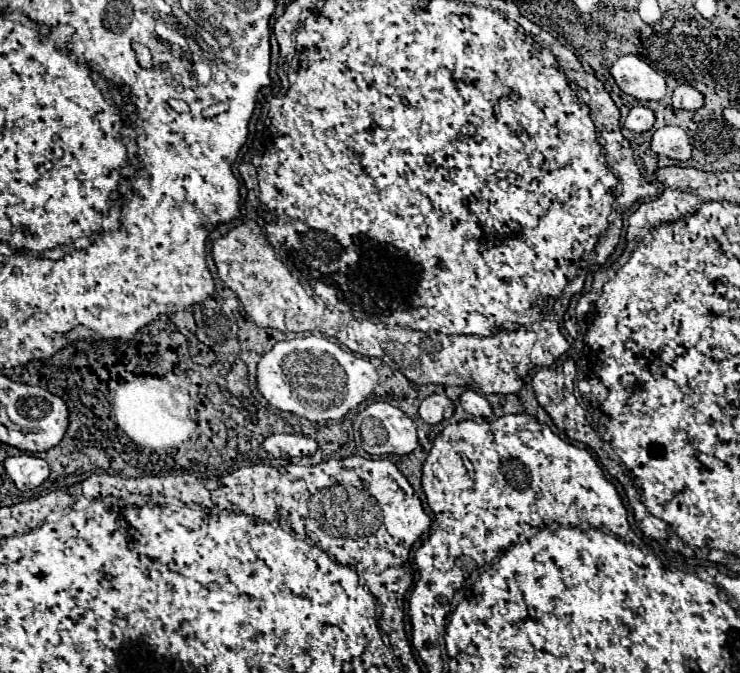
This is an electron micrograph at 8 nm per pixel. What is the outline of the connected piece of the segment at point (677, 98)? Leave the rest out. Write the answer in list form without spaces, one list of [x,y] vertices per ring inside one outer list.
[[[679,85],[673,91],[673,107],[675,109],[687,109],[695,111],[703,107],[703,95],[695,91],[691,85]]]

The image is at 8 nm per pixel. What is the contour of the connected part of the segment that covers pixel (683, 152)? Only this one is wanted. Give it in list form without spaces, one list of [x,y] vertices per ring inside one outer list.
[[[661,127],[651,137],[651,149],[673,161],[685,163],[691,159],[691,143],[681,127]]]

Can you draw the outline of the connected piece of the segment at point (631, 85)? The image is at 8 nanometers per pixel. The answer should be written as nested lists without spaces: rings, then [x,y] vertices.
[[[635,55],[619,57],[611,67],[611,75],[619,89],[637,101],[661,101],[665,97],[667,83],[663,75]]]

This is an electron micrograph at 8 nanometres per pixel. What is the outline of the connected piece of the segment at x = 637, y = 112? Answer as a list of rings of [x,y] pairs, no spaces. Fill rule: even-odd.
[[[637,105],[629,111],[627,119],[625,119],[625,127],[633,133],[643,133],[643,131],[649,131],[655,123],[655,115],[651,109],[643,107],[643,105]]]

